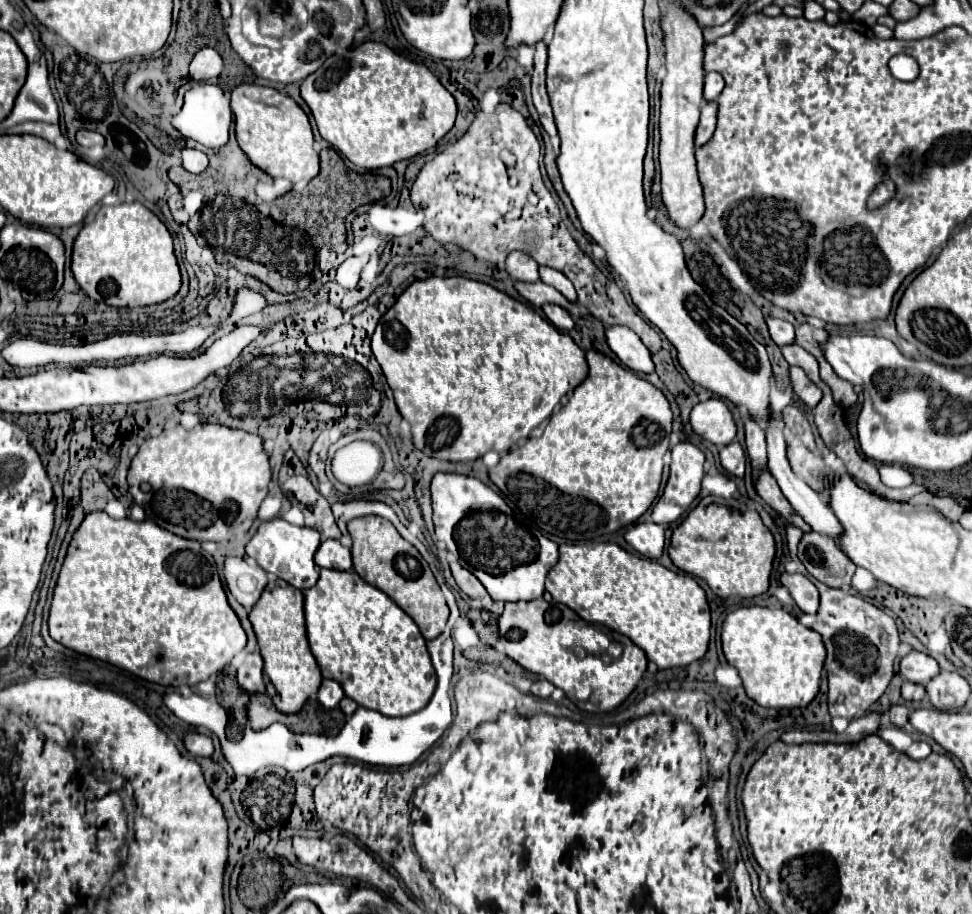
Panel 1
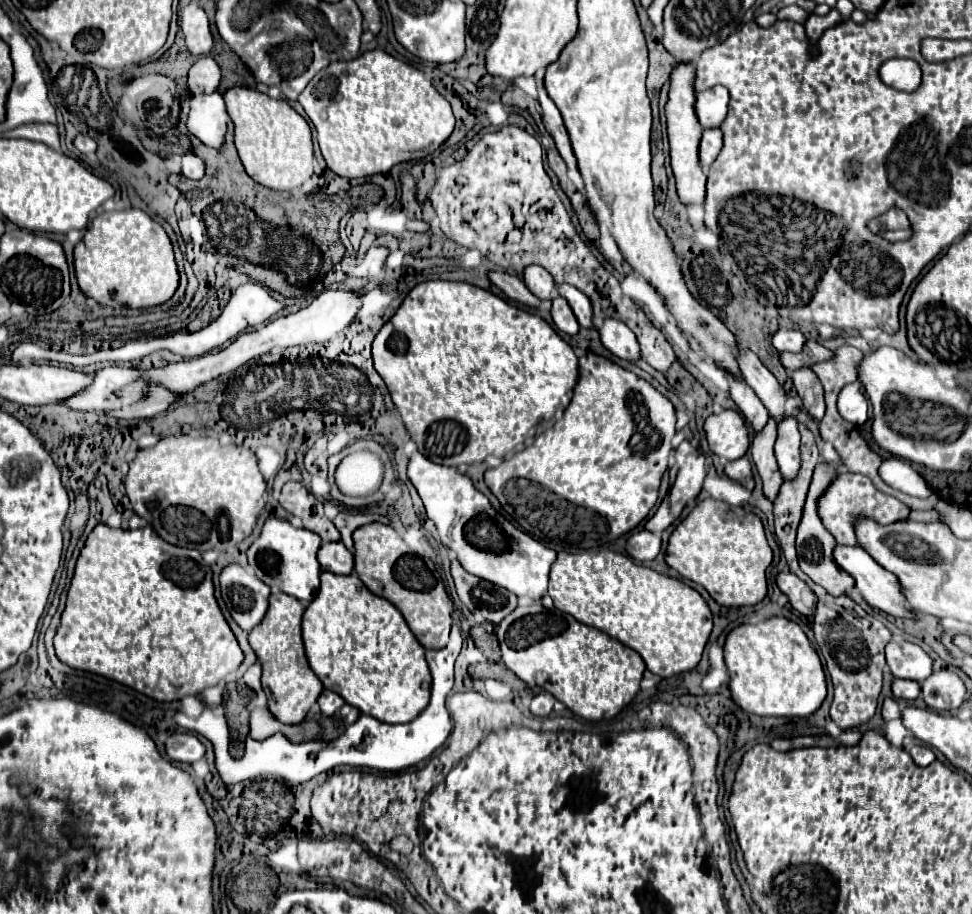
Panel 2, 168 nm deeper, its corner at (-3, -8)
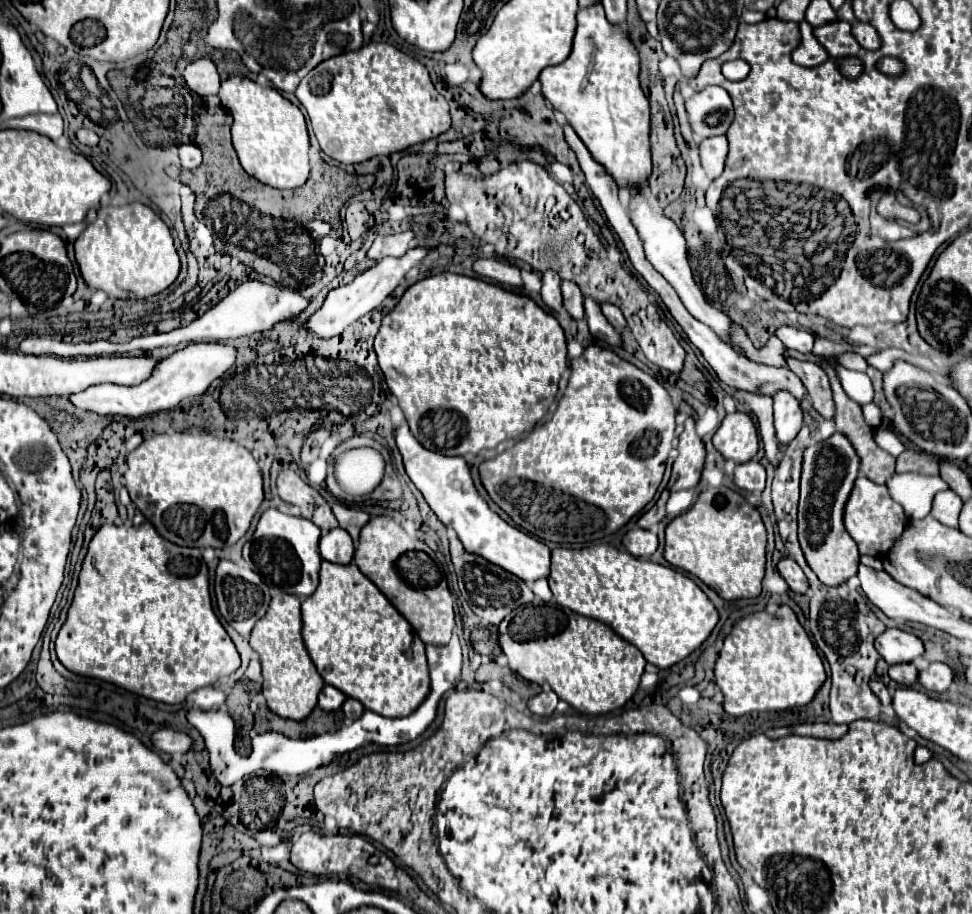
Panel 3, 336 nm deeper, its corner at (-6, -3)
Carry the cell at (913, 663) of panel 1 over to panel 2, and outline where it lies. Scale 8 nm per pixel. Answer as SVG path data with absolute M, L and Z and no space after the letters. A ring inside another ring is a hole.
M891 641L885 647L885 659L893 673L899 679L913 679L923 683L931 675L931 657L915 643L909 641Z

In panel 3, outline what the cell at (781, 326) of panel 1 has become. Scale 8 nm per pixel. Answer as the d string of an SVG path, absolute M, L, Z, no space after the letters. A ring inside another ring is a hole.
M780 326L776 330L776 336L784 342L786 348L802 352L802 354L810 354L812 346L814 346L814 334L808 330L800 330L800 328L790 328L790 326Z

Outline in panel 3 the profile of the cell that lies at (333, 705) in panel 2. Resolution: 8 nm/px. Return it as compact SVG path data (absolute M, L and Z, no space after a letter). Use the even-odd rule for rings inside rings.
M324 686L320 692L320 698L318 698L318 706L326 712L334 712L344 704L344 700L346 700L346 696L338 688Z

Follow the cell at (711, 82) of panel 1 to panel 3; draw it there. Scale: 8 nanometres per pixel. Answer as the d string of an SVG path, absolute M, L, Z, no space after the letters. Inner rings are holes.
M706 86L686 100L686 110L692 130L700 138L726 134L734 120L732 98L722 86Z

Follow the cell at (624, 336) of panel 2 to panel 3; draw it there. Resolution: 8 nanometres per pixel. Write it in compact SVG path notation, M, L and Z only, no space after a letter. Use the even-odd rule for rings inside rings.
M602 304L602 314L604 314L606 320L616 328L616 332L622 332L622 330L626 328L624 314L622 314L620 308L616 308L614 304Z

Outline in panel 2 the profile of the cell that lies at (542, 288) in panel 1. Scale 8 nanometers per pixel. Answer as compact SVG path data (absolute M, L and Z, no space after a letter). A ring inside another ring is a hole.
M491 271L489 273L489 281L499 287L509 299L517 301L517 303L523 303L523 305L529 305L529 307L537 307L541 301L527 289L527 285L523 283L521 277L517 275L509 275L509 273L503 273L503 271Z

